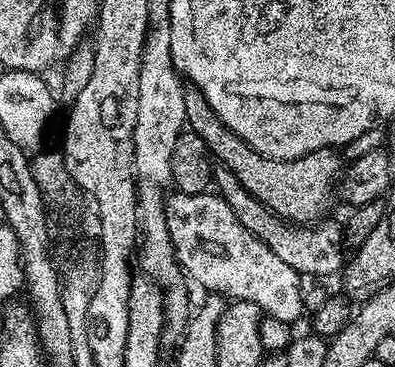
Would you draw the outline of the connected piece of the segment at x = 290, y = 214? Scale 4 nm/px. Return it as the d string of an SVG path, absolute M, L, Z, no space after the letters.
M194 87L188 88L185 95L185 119L187 120L186 128L195 133L197 139L203 140L205 147L211 152L212 158L229 171L233 171L233 175L237 175L237 179L241 179L241 187L245 187L245 191L249 191L249 195L256 197L265 208L272 209L283 220L296 225L310 225L324 220L330 214L327 212L331 209L331 200L337 197L337 182L340 180L341 170L345 165L344 158L334 148L318 149L292 161L275 161L272 157L262 157L257 150L250 149L245 143L245 139L241 139L233 130L225 127L225 123L209 107L209 103L201 95L201 91Z

